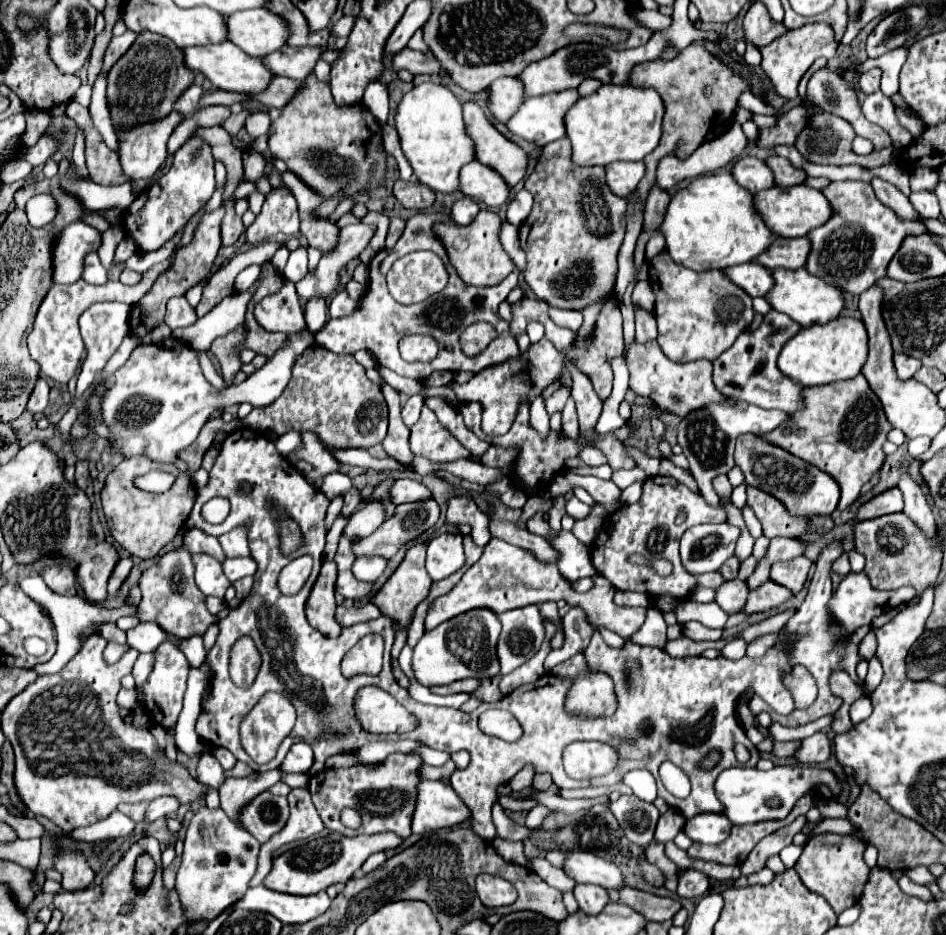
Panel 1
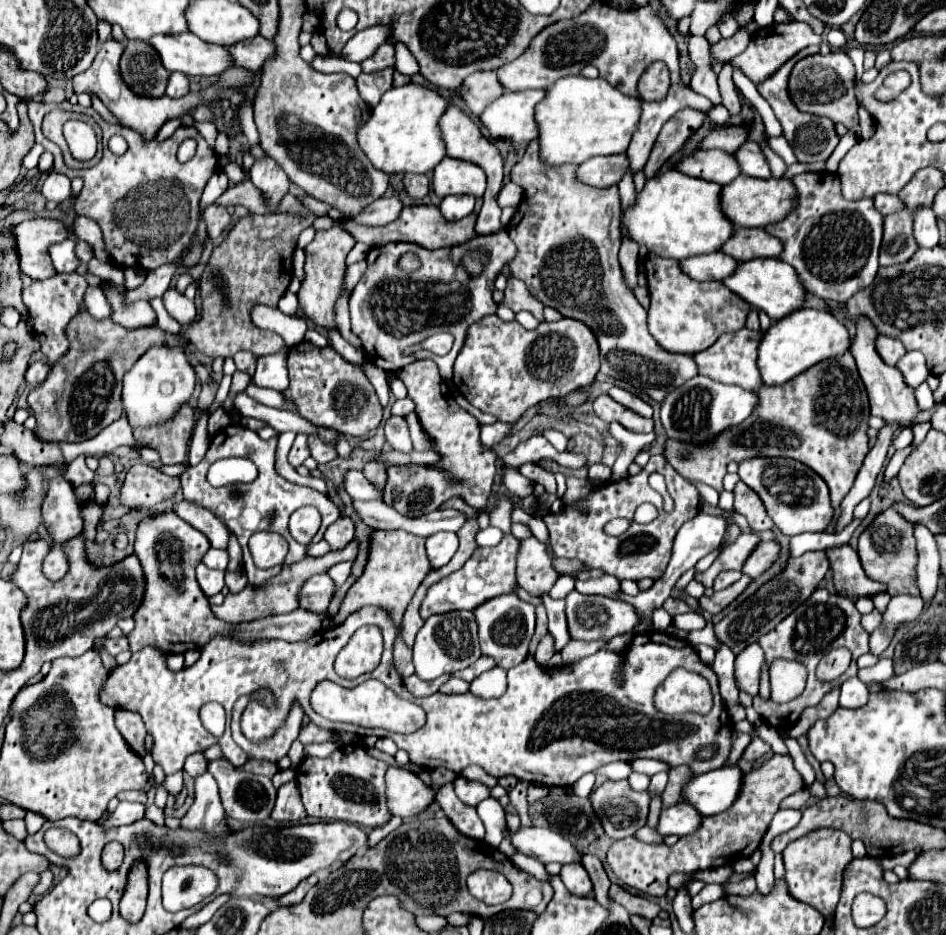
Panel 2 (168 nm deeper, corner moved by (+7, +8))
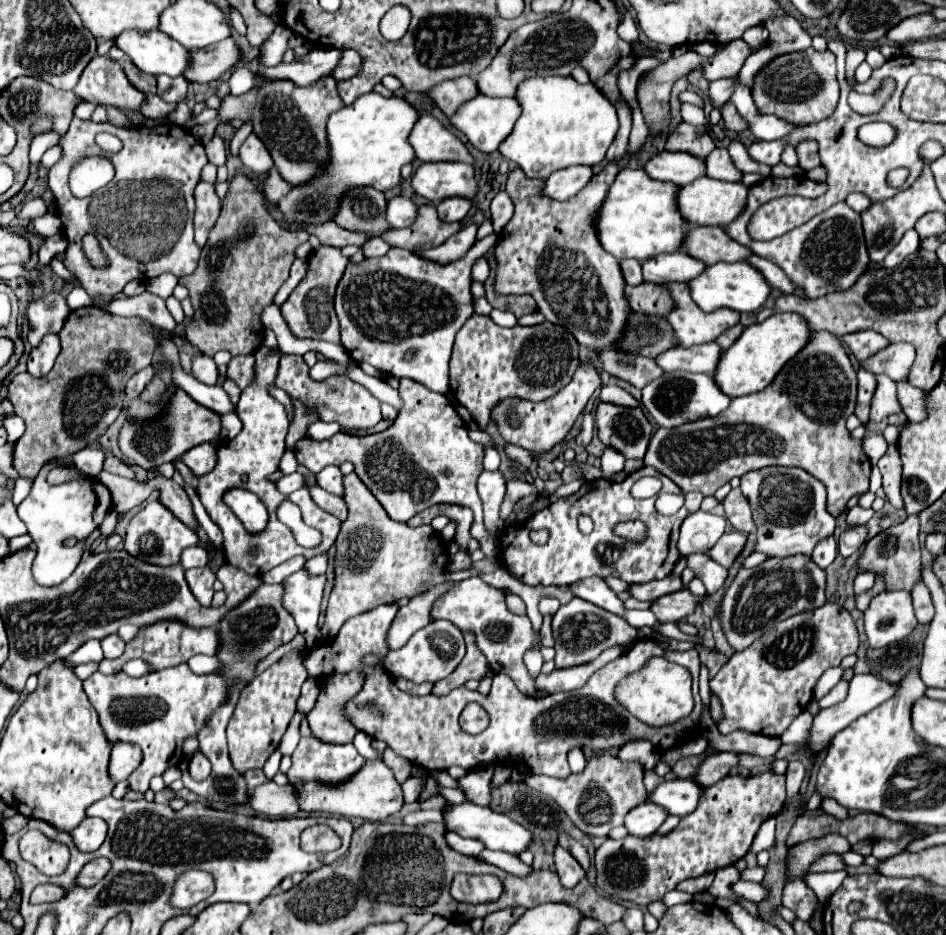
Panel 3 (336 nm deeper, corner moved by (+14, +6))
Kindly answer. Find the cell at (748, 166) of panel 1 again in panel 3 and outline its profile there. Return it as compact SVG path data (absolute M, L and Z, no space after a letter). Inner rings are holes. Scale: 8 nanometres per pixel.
M660 152L646 164L646 174L656 180L670 180L678 186L690 184L698 180L698 176L706 176L706 160L700 156L690 156L690 152Z

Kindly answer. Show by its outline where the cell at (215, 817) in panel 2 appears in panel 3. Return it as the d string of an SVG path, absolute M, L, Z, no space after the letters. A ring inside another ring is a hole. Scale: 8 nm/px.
M196 752L196 754L192 756L192 760L190 760L188 772L190 772L190 776L192 776L196 782L206 780L206 776L210 776L210 762L208 762L208 758L206 758L202 752Z

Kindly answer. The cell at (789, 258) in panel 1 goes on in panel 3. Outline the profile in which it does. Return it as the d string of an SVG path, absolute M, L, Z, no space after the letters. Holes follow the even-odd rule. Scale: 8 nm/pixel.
M690 228L684 240L684 250L706 264L738 262L752 256L746 246L730 240L722 228Z

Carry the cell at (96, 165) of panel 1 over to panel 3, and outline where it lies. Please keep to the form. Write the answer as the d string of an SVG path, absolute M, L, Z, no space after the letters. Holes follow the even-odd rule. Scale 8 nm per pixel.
M72 118L70 130L60 144L62 158L48 172L48 186L56 196L56 212L62 220L64 236L68 240L64 266L74 272L92 296L96 308L108 312L110 302L130 280L150 280L164 272L178 278L194 272L200 248L194 242L194 188L200 182L200 172L208 164L204 146L190 134L188 128L176 124L162 124L158 128L116 128L112 124L96 124L92 120ZM98 132L110 132L128 146L122 152L110 156L116 168L114 180L88 198L72 196L68 188L68 176L75 163L84 156L106 156L94 142ZM84 234L106 236L106 268L94 268L82 248Z

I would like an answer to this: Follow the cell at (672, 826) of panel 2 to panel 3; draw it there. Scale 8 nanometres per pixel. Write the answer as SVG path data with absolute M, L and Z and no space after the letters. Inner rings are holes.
M644 802L644 804L636 806L632 812L628 812L626 828L632 836L646 838L646 836L652 836L664 824L666 818L668 818L668 814L664 808L658 808L656 804L650 804L650 802Z

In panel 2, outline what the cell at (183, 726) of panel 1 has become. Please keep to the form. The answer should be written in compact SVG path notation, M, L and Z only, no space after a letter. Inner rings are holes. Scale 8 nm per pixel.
M195 752L195 754L191 754L191 756L185 760L183 770L185 770L187 774L191 774L193 778L197 778L197 774L199 774L201 770L207 770L207 760L203 758L203 752Z

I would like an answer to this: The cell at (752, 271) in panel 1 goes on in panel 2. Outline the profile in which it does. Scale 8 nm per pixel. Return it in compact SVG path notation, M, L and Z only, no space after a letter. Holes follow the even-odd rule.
M711 252L711 254L699 254L695 258L685 258L679 262L681 270L685 270L687 276L693 280L721 280L729 270L733 270L735 262L721 252Z

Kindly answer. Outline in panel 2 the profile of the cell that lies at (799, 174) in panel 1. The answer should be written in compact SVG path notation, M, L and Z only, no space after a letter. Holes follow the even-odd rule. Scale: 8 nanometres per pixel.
M751 140L743 142L741 148L733 156L741 168L741 174L753 176L753 178L771 178L767 160L765 160L761 148L757 146L757 142L751 142Z

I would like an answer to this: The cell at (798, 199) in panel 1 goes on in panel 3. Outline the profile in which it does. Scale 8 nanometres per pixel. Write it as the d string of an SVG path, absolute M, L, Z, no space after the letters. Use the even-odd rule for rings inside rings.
M702 176L692 184L682 186L678 196L678 206L688 224L726 226L730 224L730 220L734 220L734 216L738 216L738 212L742 212L742 208L746 208L746 192L748 186L744 186L742 182L722 182L722 180Z

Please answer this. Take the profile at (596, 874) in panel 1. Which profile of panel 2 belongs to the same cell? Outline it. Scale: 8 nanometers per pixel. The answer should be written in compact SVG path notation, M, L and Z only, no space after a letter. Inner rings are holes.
M505 826L503 836L511 840L513 848L519 854L527 854L537 858L539 862L559 862L559 864L569 864L569 862L579 862L581 854L573 850L571 842L565 842L561 834L549 828L537 828L537 826L519 826L517 832L511 832L509 826Z

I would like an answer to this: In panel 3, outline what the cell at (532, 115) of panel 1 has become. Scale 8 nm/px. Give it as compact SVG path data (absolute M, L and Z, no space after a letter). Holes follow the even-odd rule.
M478 94L476 98L472 98L468 104L464 104L452 118L450 122L468 136L468 140L482 152L494 152L498 150L498 146L502 144L502 140L506 140L506 136L510 136L518 116L522 112L522 106L518 104L516 98L490 98L490 96L482 96Z

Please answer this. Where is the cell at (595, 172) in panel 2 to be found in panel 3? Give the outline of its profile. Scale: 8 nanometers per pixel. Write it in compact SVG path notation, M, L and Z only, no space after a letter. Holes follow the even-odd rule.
M570 166L548 176L544 194L554 200L568 200L576 196L594 176L592 166Z

